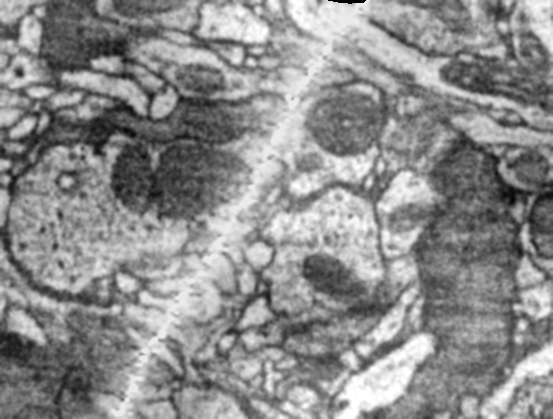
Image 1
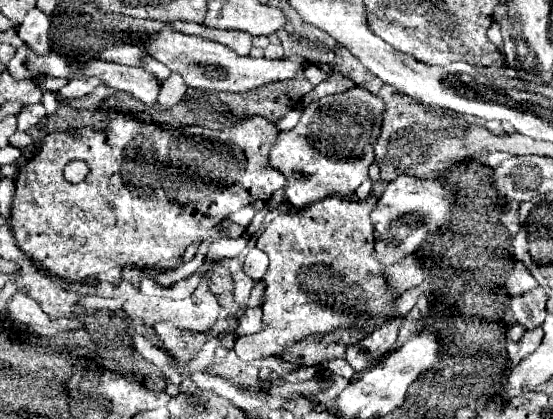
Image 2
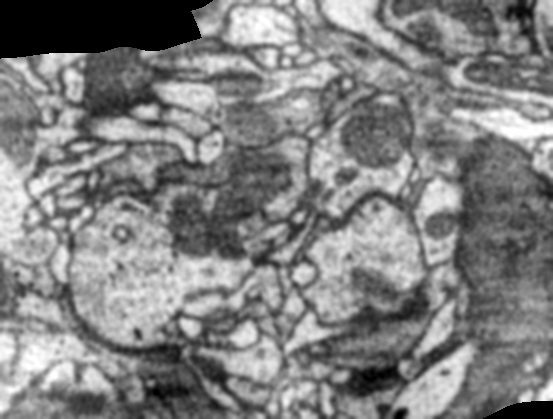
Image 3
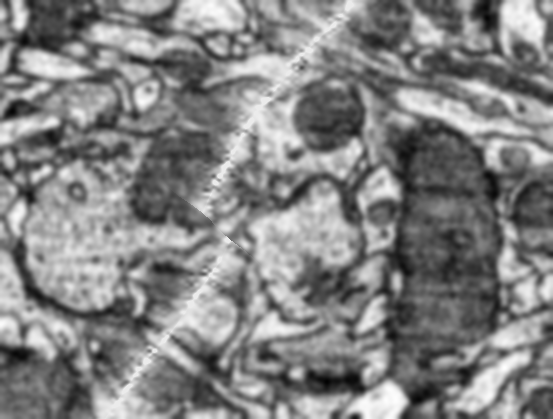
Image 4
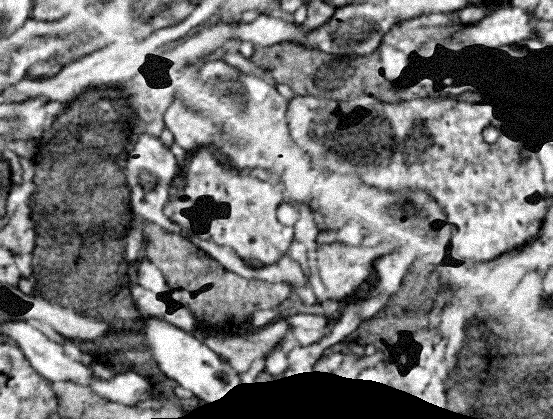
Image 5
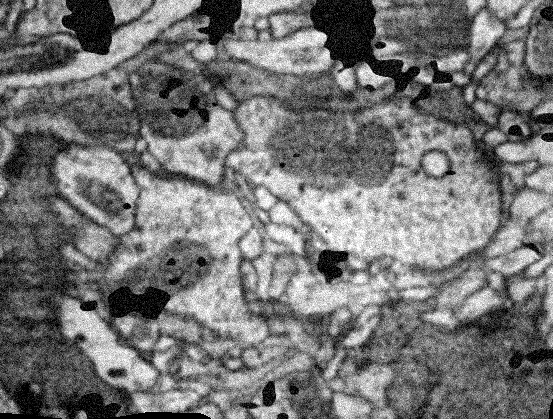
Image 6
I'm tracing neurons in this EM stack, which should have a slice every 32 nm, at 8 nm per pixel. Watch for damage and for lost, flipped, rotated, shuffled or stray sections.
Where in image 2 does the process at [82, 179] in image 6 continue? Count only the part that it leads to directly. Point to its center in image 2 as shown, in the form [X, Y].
[411, 209]

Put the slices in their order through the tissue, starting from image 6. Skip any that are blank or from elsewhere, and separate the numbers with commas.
6, 2, 1, 3, 4, 5

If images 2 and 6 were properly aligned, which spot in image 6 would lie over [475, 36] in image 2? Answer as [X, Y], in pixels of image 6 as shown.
[47, 6]

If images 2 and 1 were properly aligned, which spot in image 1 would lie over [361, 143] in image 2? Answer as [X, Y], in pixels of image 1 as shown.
[367, 134]

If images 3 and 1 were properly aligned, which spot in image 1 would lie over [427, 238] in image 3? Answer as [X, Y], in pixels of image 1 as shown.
[386, 233]

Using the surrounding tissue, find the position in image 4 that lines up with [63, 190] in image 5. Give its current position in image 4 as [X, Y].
[464, 224]

